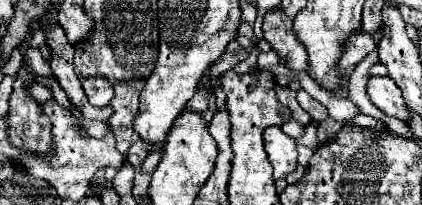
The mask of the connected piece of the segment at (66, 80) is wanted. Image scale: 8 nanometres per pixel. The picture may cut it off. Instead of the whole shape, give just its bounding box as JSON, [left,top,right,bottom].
[45,24,113,122]

